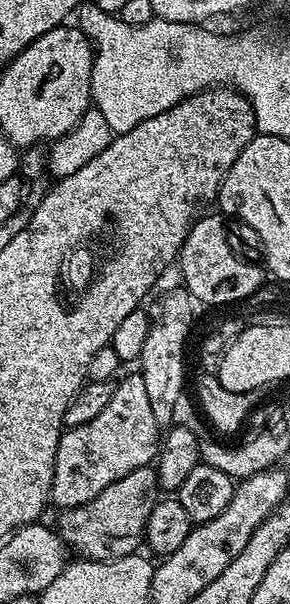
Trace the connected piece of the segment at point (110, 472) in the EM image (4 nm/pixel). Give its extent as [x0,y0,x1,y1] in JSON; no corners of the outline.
[50,374,161,509]

